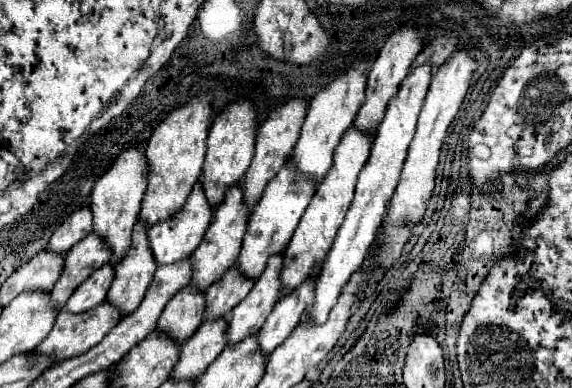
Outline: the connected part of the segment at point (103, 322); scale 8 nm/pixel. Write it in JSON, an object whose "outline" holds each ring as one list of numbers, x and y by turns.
{"outline":[[107,299,103,303,99,303,95,309,85,311,85,313,69,313,69,311,61,311,55,327,51,329,51,333,43,339,43,343,39,345,39,353,55,353,55,359,67,359,67,357,75,357,81,355,85,351,89,351,91,347,95,347,121,319,121,313,115,305,111,305]]}

